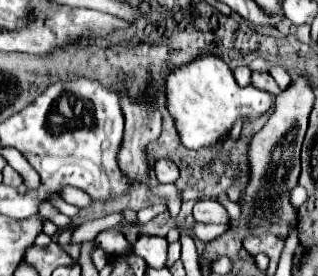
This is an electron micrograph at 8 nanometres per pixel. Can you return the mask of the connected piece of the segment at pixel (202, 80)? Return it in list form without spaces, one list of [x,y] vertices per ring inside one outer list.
[[[203,53],[191,63],[179,65],[169,73],[165,83],[165,97],[179,139],[187,149],[209,147],[211,143],[215,143],[215,139],[231,131],[237,117],[245,121],[255,119],[263,115],[271,105],[269,93],[259,91],[255,87],[239,87],[227,63],[217,55],[209,53]]]

